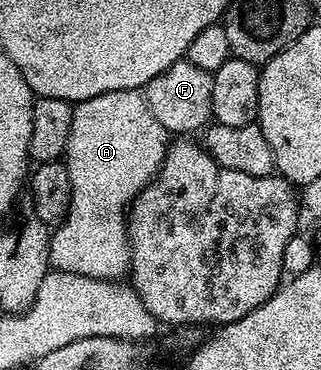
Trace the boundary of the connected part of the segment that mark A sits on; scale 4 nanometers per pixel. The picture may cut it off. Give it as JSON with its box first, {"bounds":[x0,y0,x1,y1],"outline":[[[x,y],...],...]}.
{"bounds":[50,90,169,281],"outline":[[[143,90],[102,93],[73,106],[72,132],[66,152],[66,166],[70,173],[70,209],[68,216],[52,231],[50,257],[55,270],[109,281],[119,280],[119,275],[129,274],[132,249],[128,246],[126,216],[132,200],[160,172],[169,146],[169,132],[158,125],[158,117],[150,113]]]}

